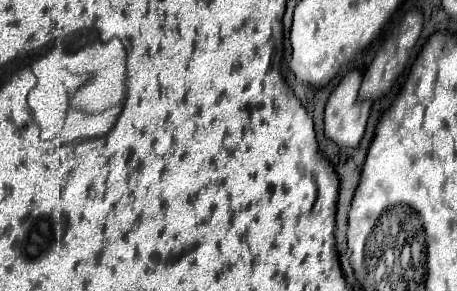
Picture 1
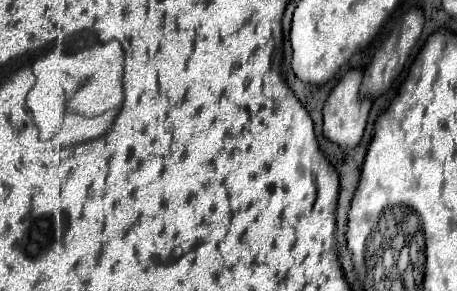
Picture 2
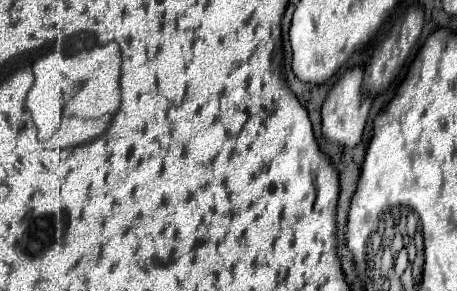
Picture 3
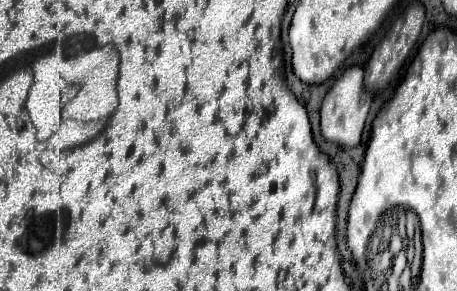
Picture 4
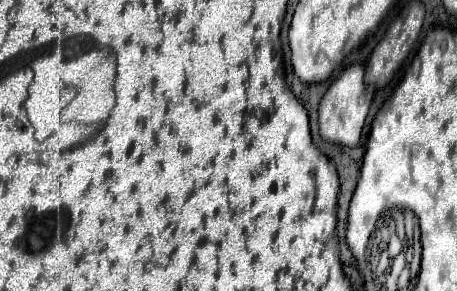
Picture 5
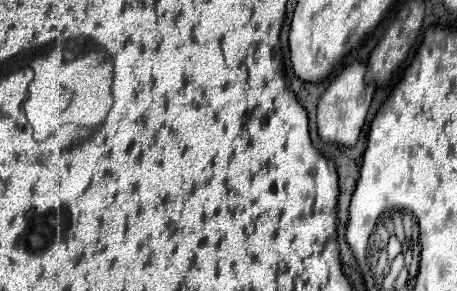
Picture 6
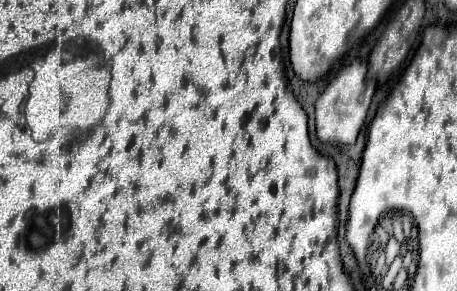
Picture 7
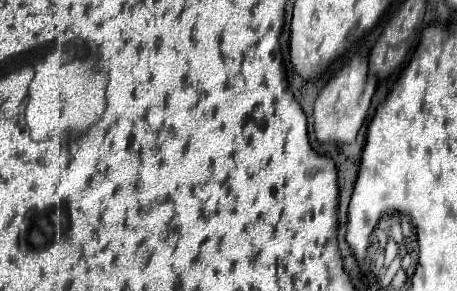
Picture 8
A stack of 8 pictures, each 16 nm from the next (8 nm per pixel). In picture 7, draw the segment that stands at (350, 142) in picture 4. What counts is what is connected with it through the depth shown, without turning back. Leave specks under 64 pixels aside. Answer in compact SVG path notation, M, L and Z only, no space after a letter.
M354 58L350 64L346 64L322 90L322 94L316 100L316 136L320 142L342 142L342 144L354 144L356 136L366 120L370 100L376 90L376 82L366 78L366 60Z

